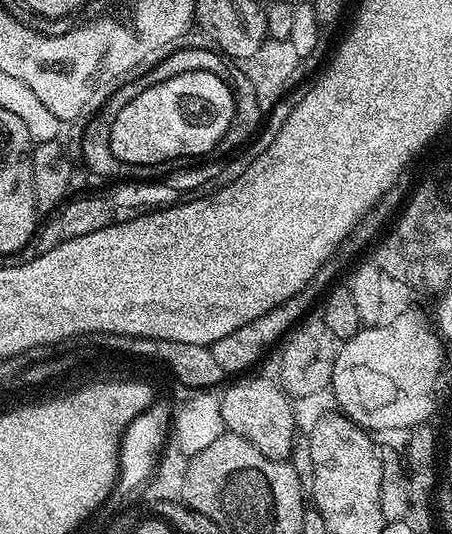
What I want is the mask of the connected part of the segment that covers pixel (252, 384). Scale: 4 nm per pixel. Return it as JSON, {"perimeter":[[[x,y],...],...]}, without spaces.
{"perimeter":[[[243,376],[235,382],[227,391],[222,391],[219,403],[221,404],[221,416],[223,417],[224,427],[230,433],[241,436],[245,440],[249,440],[249,444],[253,444],[253,448],[257,448],[257,452],[261,452],[269,460],[281,462],[290,459],[292,456],[291,449],[295,446],[295,410],[292,399],[288,397],[282,386],[270,377],[265,378],[247,378],[251,376]]]}

